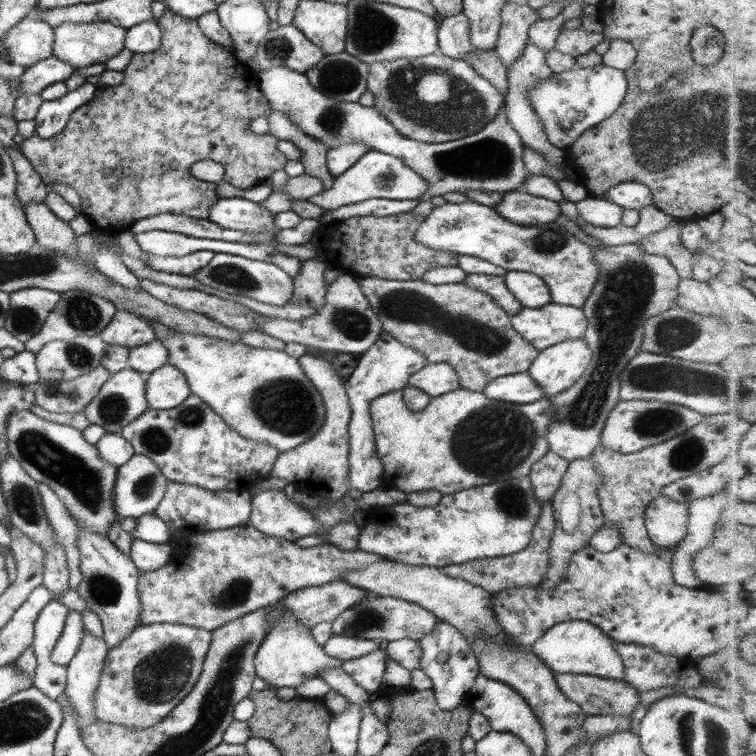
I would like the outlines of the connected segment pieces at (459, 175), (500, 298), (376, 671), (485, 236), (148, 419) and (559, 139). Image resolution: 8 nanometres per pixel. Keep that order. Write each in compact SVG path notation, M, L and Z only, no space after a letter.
M473 49L463 59L479 77L487 80L501 93L503 104L479 132L437 144L422 143L401 136L375 107L364 107L357 102L323 96L323 93L308 84L304 74L295 73L289 68L275 66L259 71L257 79L259 91L263 93L269 110L285 113L299 131L323 143L327 150L345 143L363 143L367 145L367 150L382 152L403 161L403 164L428 182L427 190L417 201L441 197L445 192L457 192L457 188L482 189L500 194L518 190L529 174L523 166L521 139L505 114L505 93L508 89L505 67L494 50Z
M466 274L463 284L472 290L485 292L510 318L522 310L519 302L508 292L504 277Z
M377 648L361 657L343 661L340 667L371 695L379 691L383 670L385 670L385 656L384 649Z
M473 201L433 207L415 230L413 239L429 249L480 258L506 272L529 272L547 286L550 303L561 306L581 309L598 277L591 247L555 221L535 226L517 225L501 217L493 207Z
M189 395L181 404L170 410L145 410L121 429L121 437L132 446L134 454L151 459L168 482L191 484L208 491L247 491L250 486L268 477L273 462L279 454L275 447L267 443L247 440L235 429L227 427L211 408L195 395Z
M601 62L589 68L575 67L552 74L546 80L540 80L538 84L529 87L527 98L533 112L541 120L541 128L549 144L565 149L579 134L609 118L621 104L627 90L623 71Z

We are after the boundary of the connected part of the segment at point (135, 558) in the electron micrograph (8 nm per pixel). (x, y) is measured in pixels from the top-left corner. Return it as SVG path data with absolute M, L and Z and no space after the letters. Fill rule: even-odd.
M135 537L129 548L129 557L139 573L155 571L169 561L172 548L168 543L155 544Z

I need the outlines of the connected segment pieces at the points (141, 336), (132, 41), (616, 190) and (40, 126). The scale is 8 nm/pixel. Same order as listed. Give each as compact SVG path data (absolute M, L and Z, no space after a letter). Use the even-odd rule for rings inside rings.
M116 310L112 320L98 335L107 346L123 346L128 350L135 346L142 346L152 342L154 336L153 327L142 318L132 313Z
M147 20L125 29L123 48L132 53L147 54L159 48L161 31L155 20Z
M623 181L607 187L604 198L622 209L641 212L645 206L653 205L653 196L649 189L635 181Z
M83 84L72 91L67 91L57 100L43 100L32 122L37 136L51 138L59 134L67 124L70 114L91 99L97 86Z

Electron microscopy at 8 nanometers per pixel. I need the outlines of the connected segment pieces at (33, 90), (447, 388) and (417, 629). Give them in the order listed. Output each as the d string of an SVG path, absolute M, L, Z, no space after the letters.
M51 56L29 66L17 84L19 94L40 94L46 87L55 82L64 82L72 76L75 69L71 65Z
M426 363L422 369L409 377L407 385L418 388L427 396L436 397L459 389L459 380L449 364Z
M366 593L365 598L361 598L359 602L355 602L349 608L342 610L335 617L335 620L330 622L330 629L331 633L335 635L369 640L383 639L390 643L399 639L418 641L421 636L429 634L437 622L440 622L437 617L415 603L392 596L379 597L372 593Z

